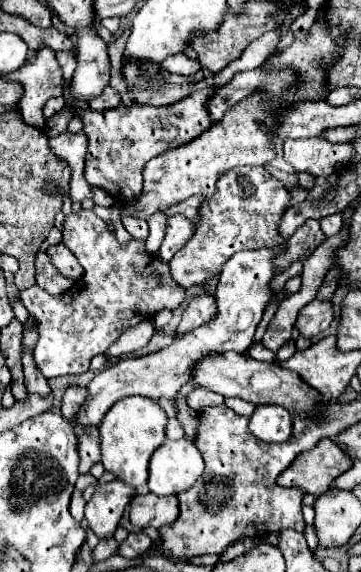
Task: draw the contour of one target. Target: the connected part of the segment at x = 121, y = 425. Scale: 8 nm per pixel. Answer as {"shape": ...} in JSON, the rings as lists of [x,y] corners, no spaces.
{"shape":[[[125,397],[117,401],[99,425],[103,451],[101,463],[105,469],[133,489],[143,487],[149,479],[151,455],[165,441],[165,423],[167,415],[157,405],[157,401],[151,401],[147,397]]]}

